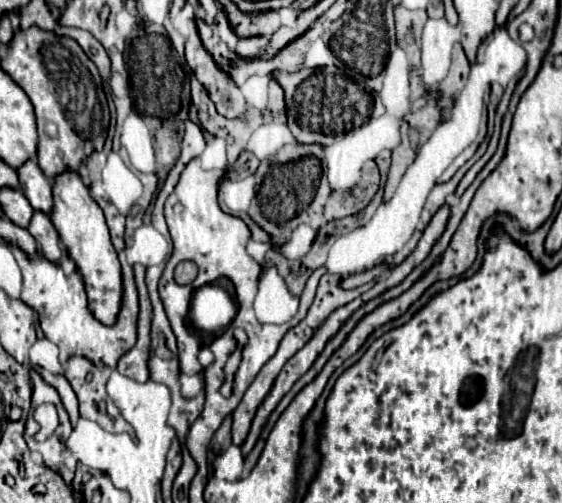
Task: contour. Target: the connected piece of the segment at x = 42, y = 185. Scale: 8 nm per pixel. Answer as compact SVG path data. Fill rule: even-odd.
M27 161L19 171L19 183L21 183L21 191L27 197L27 201L31 203L31 207L35 211L43 211L47 215L51 215L53 211L53 187L51 181L43 175L41 167L35 161Z

